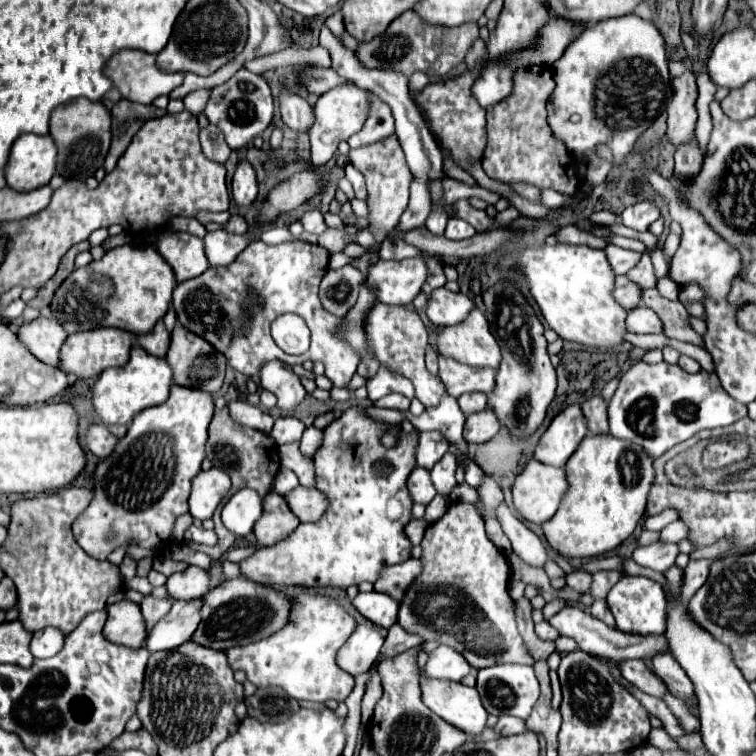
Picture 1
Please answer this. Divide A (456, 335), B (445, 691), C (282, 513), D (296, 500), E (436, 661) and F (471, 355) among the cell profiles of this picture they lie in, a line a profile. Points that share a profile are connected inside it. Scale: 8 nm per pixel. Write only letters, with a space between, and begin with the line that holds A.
A F
B
C
D
E

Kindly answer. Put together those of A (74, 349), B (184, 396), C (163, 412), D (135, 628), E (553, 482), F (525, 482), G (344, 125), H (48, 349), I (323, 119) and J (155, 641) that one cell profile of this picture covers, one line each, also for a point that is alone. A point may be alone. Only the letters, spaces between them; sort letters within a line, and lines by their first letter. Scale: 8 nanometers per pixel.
A
B C
D
E F
G I
H
J

